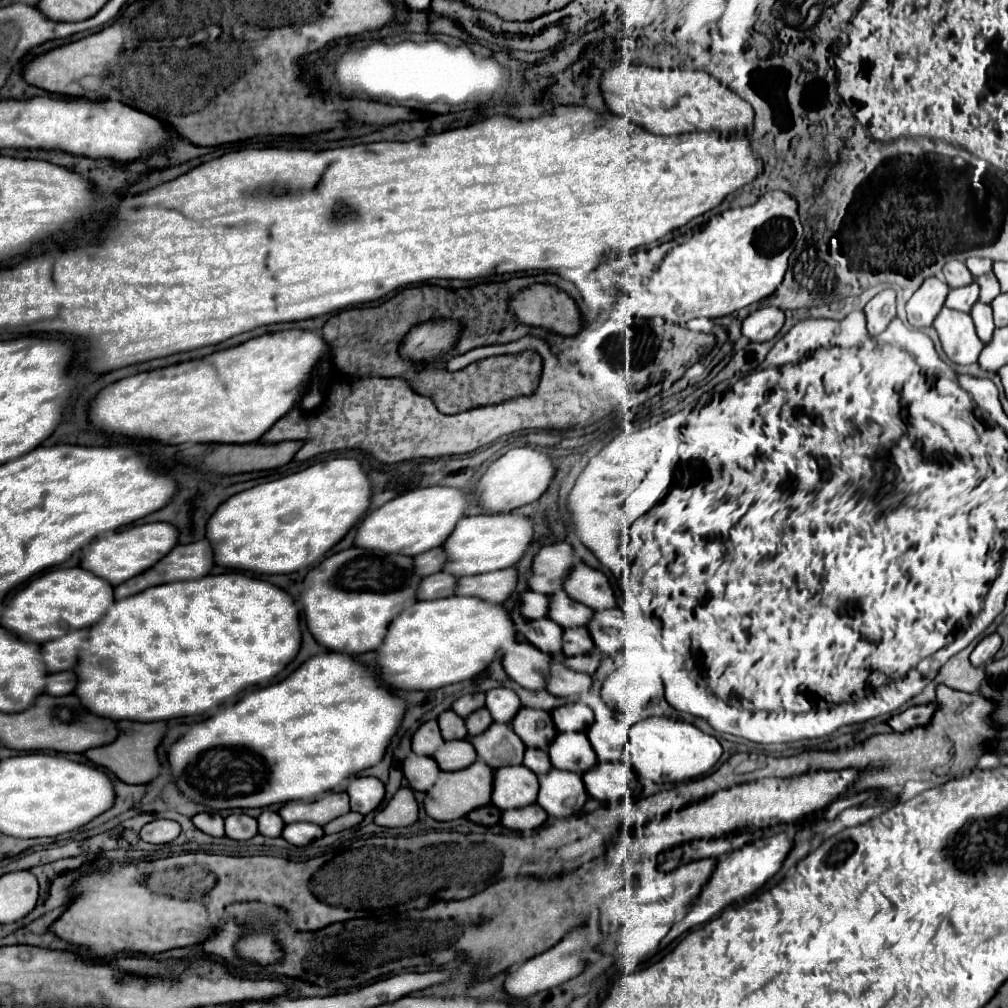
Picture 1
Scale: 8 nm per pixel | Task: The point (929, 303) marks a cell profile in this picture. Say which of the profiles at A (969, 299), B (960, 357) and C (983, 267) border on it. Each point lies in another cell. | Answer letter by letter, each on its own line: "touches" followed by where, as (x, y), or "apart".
A: touches (945, 297)
B: touches (937, 315)
C: apart

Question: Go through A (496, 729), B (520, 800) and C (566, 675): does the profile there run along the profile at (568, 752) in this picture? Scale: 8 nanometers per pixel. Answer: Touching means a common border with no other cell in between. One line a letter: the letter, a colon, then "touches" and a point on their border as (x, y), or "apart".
A: apart
B: apart
C: apart

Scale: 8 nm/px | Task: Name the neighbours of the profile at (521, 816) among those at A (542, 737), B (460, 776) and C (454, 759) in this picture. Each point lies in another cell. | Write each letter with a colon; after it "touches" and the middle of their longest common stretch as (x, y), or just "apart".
A: apart
B: apart
C: apart

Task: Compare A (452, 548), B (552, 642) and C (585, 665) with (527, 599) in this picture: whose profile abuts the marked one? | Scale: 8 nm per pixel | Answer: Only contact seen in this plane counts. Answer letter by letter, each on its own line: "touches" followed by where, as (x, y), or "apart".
A: apart
B: touches (536, 618)
C: apart

